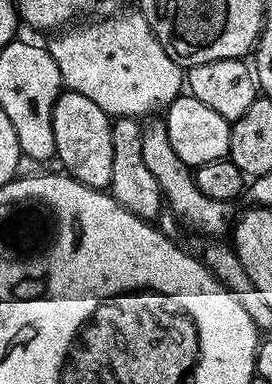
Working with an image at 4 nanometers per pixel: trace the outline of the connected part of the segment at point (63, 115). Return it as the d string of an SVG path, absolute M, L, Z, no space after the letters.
M65 90L57 98L53 109L53 127L55 128L55 155L56 161L61 161L64 173L69 177L79 180L83 185L96 190L105 190L111 187L111 160L113 149L111 148L110 115L87 100L87 96L79 96L79 92Z

